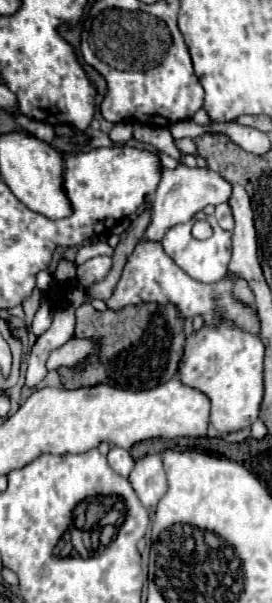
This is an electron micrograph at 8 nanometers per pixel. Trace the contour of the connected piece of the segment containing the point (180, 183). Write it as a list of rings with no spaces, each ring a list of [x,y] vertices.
[[[181,163],[177,169],[161,169],[161,183],[153,195],[153,213],[151,223],[143,235],[143,239],[161,241],[165,231],[177,223],[189,221],[197,211],[201,211],[205,205],[219,205],[229,201],[231,197],[231,181],[227,181],[221,173],[209,169],[209,167],[187,167]]]

